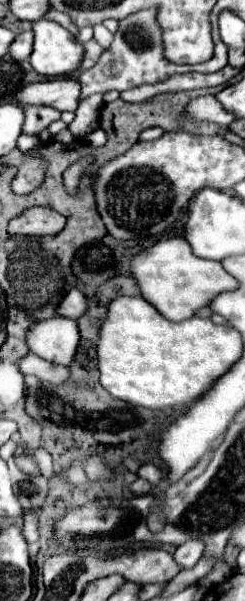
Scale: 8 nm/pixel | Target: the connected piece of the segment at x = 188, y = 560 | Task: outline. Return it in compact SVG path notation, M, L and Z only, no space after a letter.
M187 541L177 547L177 551L173 553L173 559L181 569L193 569L197 565L197 561L201 559L201 555L203 555L203 543Z

